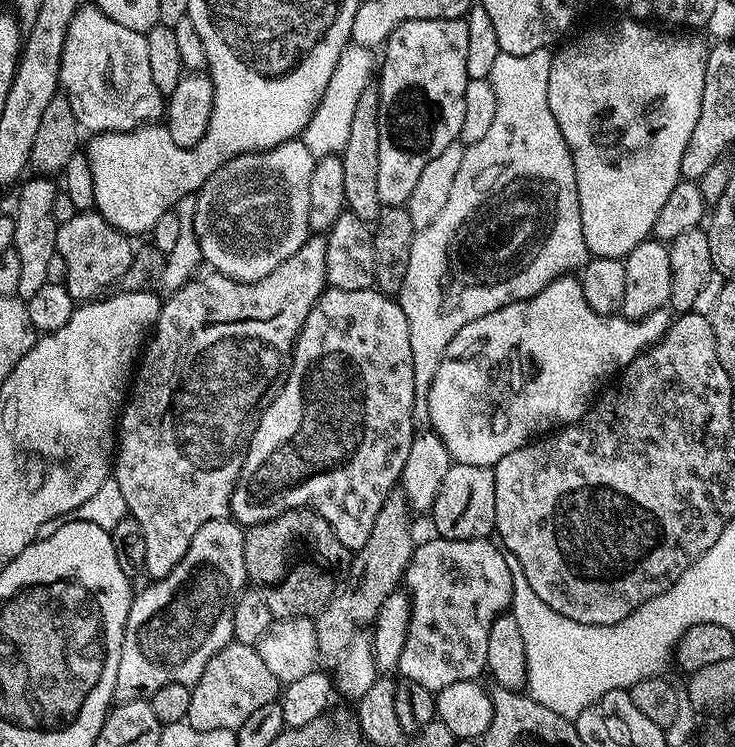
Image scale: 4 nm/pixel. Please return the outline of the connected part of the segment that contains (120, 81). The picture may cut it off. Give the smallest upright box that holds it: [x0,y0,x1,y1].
[59,6,166,134]

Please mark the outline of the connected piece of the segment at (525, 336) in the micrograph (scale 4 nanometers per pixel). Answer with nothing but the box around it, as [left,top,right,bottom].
[428,274,674,467]

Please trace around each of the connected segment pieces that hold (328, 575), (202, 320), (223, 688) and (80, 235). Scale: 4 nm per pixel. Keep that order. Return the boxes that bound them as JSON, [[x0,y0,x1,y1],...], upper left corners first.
[[244,508,350,617],[114,234,328,580],[186,644,282,730],[56,210,134,302]]

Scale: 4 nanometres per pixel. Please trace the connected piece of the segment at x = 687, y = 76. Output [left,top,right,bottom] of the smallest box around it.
[548,18,708,260]

